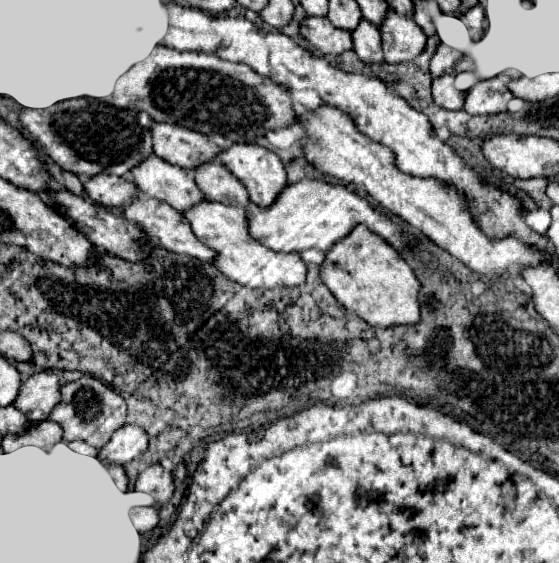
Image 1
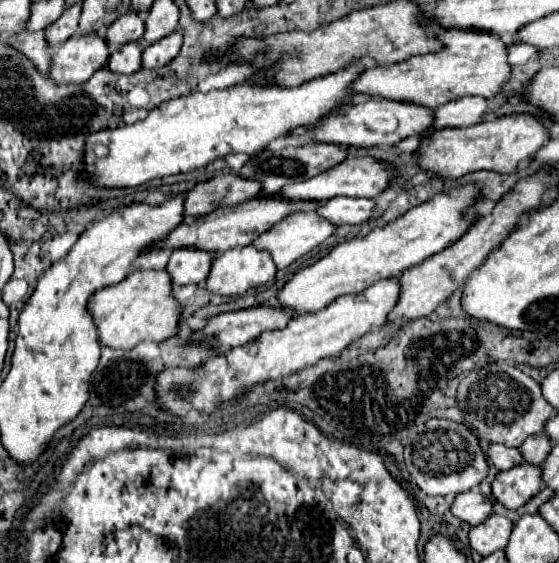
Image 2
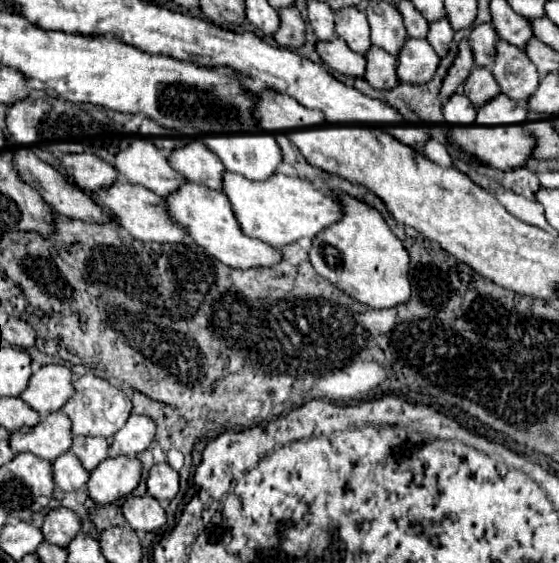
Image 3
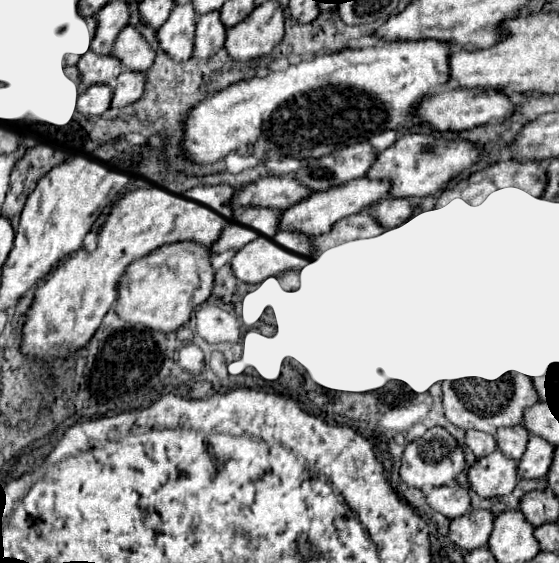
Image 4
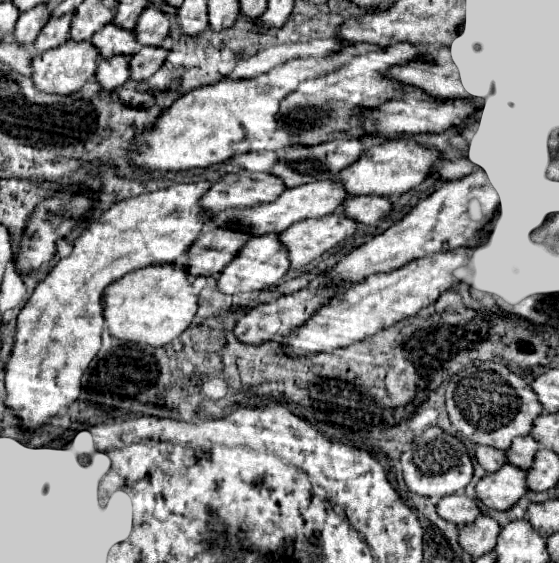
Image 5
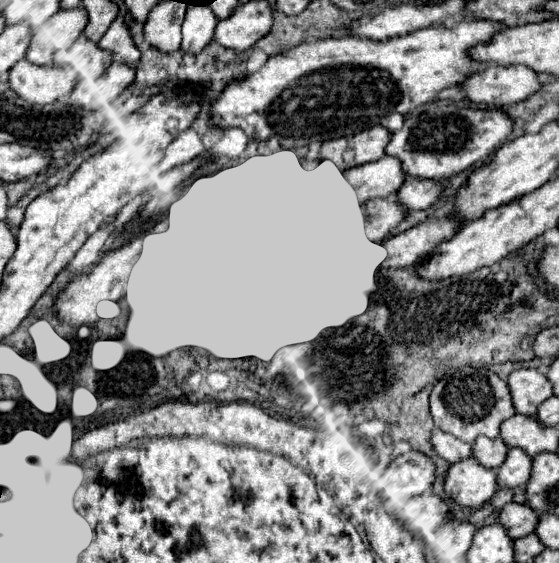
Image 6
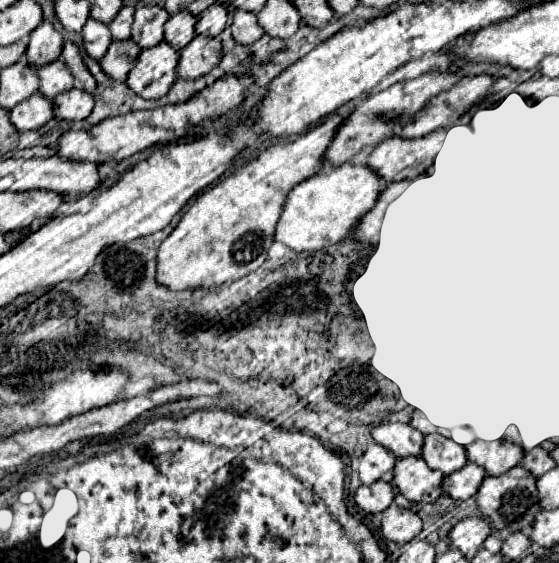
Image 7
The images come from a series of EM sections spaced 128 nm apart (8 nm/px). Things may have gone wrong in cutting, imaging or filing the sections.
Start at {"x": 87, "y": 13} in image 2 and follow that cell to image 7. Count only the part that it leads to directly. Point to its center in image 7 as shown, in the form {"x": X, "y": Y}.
{"x": 16, "y": 84}

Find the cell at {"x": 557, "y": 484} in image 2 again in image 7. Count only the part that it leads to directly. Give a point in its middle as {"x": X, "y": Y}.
{"x": 462, "y": 485}

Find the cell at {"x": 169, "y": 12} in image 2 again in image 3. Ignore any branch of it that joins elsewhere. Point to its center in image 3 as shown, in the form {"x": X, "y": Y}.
{"x": 457, "y": 75}

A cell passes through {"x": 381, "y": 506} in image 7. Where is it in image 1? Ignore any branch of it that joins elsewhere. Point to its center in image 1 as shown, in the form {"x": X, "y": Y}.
{"x": 154, "y": 485}

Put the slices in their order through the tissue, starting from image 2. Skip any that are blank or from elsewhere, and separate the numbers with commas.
2, 5, 4, 6, 1, 3, 7

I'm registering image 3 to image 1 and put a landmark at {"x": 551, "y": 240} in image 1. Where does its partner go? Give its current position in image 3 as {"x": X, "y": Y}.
{"x": 550, "y": 232}

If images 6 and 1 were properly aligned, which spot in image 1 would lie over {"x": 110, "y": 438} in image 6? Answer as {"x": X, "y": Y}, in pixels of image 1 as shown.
{"x": 452, "y": 433}

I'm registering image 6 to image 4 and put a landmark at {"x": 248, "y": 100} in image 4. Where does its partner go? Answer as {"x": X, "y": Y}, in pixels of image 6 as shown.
{"x": 248, "y": 85}

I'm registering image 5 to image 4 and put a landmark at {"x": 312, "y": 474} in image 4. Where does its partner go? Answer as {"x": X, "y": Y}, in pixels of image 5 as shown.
{"x": 309, "y": 482}

